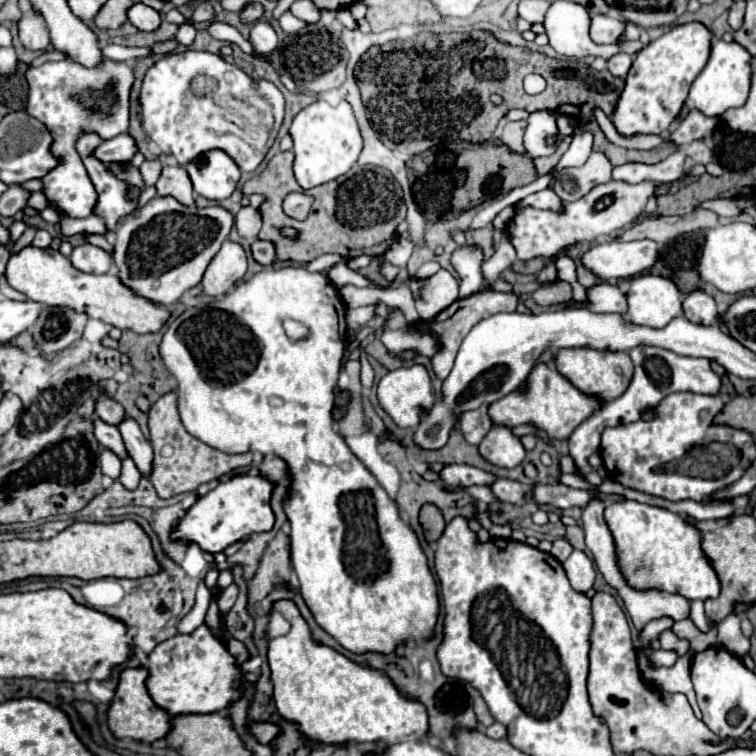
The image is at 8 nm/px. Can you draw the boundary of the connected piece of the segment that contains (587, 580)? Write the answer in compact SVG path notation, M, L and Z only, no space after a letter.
M575 550L565 562L565 572L569 574L569 582L571 586L577 590L577 592L587 592L593 588L593 582L595 582L595 568L593 568L593 562L581 552L581 550Z

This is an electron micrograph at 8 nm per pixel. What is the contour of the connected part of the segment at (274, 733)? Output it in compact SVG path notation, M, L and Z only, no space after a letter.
M253 722L251 732L257 736L257 740L261 744L269 744L273 738L279 736L279 726L271 724L271 722Z

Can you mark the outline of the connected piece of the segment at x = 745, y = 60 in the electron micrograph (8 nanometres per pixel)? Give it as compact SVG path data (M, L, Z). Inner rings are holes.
M717 40L711 46L711 56L707 66L691 84L689 100L705 116L721 116L729 108L739 108L747 102L747 96L751 90L751 74L753 74L751 54L747 54L747 50L743 50L743 46L739 46L735 40L733 42Z

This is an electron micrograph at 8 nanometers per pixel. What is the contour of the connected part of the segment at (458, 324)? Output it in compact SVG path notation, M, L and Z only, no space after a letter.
M483 290L483 292L477 292L469 298L463 298L463 300L457 300L453 306L449 306L447 310L443 310L433 322L429 324L421 324L423 328L431 330L439 342L441 342L441 350L433 356L433 372L437 374L437 378L441 376L447 376L453 368L453 362L455 362L455 354L457 354L457 344L463 342L463 338L469 334L469 330L481 322L483 318L489 318L493 316L493 312L513 312L515 306L517 306L517 296L515 294L501 294L501 292L493 292L493 290Z

